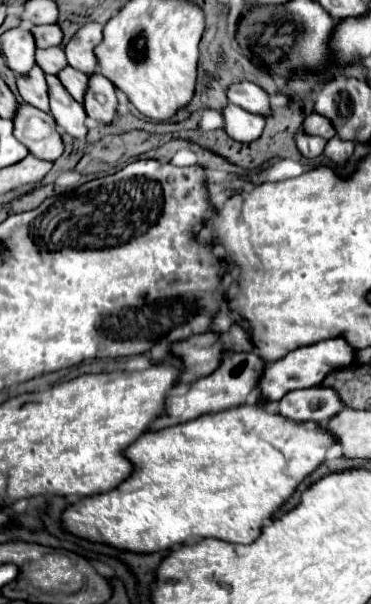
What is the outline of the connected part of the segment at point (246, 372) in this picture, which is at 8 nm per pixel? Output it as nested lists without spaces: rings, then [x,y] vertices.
[[[229,353],[225,355],[221,367],[211,375],[201,378],[189,388],[186,394],[175,395],[175,387],[169,391],[169,415],[157,423],[157,427],[169,427],[169,423],[183,423],[185,419],[195,419],[205,411],[223,411],[225,407],[235,407],[237,403],[245,403],[249,395],[259,387],[261,373],[267,363],[255,353]]]

